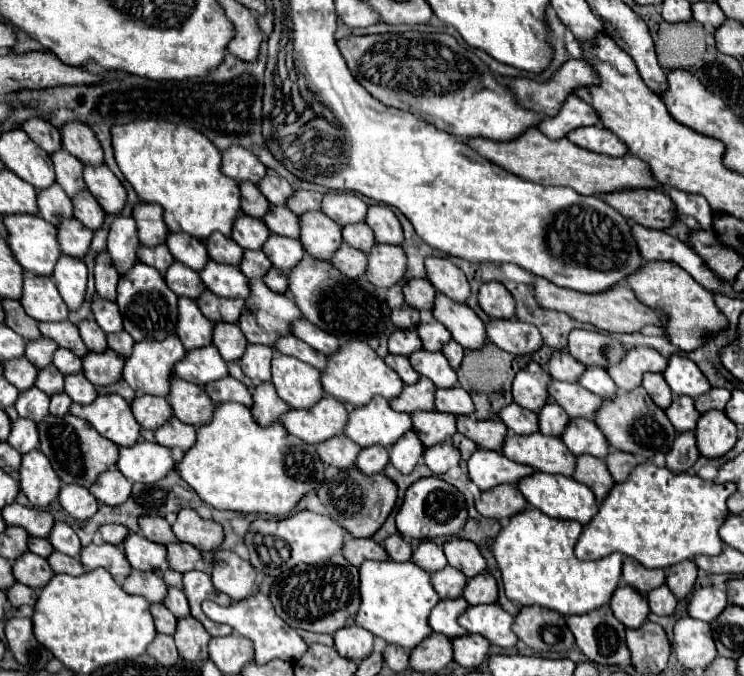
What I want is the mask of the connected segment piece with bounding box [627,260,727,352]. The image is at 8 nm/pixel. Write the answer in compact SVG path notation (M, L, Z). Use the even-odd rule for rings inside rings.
M645 262L639 272L627 276L629 288L635 296L649 308L667 314L667 322L663 324L665 338L683 352L691 352L701 346L705 332L719 332L727 326L725 316L717 310L713 302L713 294L697 284L683 268L671 262Z

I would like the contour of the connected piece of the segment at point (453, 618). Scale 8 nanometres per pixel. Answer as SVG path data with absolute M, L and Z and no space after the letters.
M463 598L459 600L441 600L431 616L429 616L429 626L433 628L433 632L439 632L439 634L445 634L449 638L459 638L459 636L465 636L467 630L459 626L459 616L463 614L463 610L467 610L467 602Z

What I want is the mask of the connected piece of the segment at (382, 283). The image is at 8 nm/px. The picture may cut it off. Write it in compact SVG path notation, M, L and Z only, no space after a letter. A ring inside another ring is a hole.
M375 244L367 254L367 258L369 258L369 268L365 276L377 288L391 288L405 280L407 256L403 256L401 246Z

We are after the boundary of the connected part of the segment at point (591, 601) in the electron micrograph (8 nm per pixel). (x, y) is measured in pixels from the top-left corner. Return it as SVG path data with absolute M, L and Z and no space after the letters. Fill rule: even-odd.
M525 508L521 514L513 516L509 524L503 526L499 536L493 542L493 554L499 564L499 570L503 574L503 586L505 594L511 602L519 606L543 606L549 610L559 612L561 616L575 616L575 614L587 614L593 612L605 604L611 602L613 592L621 584L621 570L623 570L623 554L615 552L609 558L595 562L583 562L573 554L573 548L583 532L583 526L575 520L557 520L549 518L537 508Z

